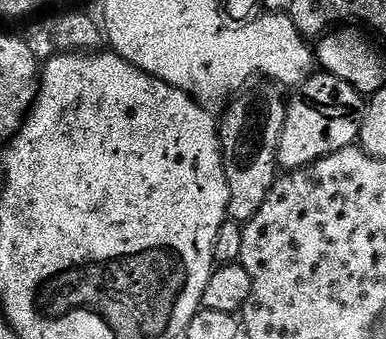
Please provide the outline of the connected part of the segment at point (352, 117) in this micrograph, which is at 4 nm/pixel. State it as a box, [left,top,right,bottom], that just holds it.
[276,72,366,171]

